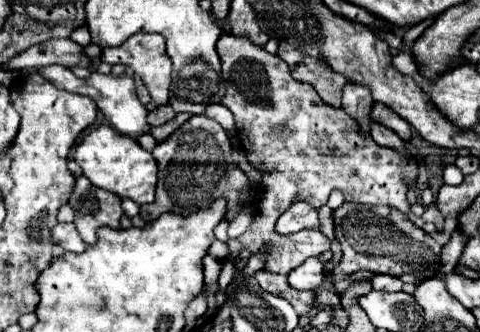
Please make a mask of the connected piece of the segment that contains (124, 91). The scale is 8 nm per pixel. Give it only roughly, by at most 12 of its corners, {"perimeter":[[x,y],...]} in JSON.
{"perimeter":[[61,65],[41,67],[53,85],[87,95],[123,135],[149,129],[147,107],[127,73],[77,79]]}

